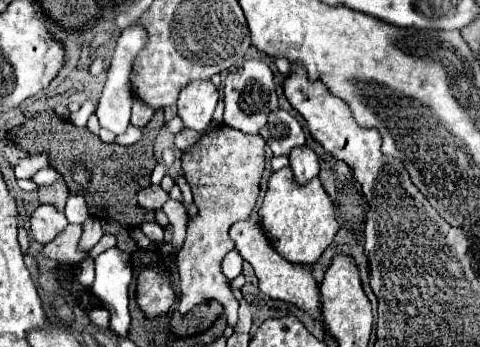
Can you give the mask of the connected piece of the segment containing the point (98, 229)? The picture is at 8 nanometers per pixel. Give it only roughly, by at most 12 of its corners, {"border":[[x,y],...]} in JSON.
{"border":[[99,219],[82,224],[79,248],[91,249],[103,236]]}

